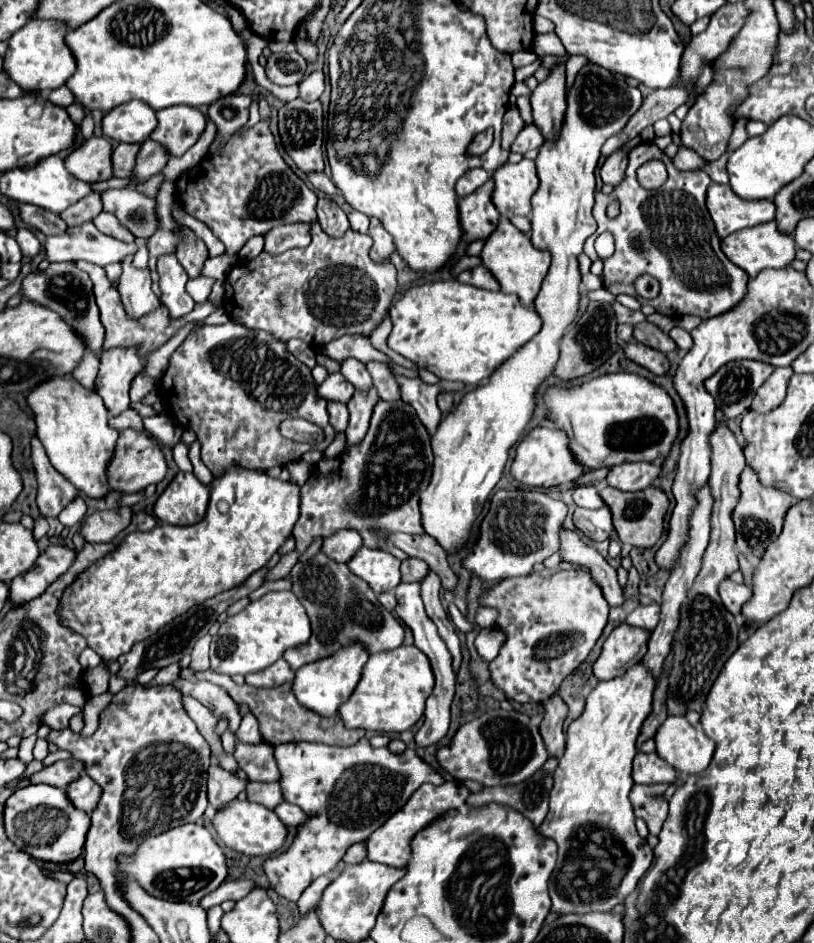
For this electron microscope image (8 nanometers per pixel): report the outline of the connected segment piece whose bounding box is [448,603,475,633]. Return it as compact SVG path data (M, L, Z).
M453 603L449 605L448 614L455 628L460 632L468 633L474 629L475 625L470 623Z

